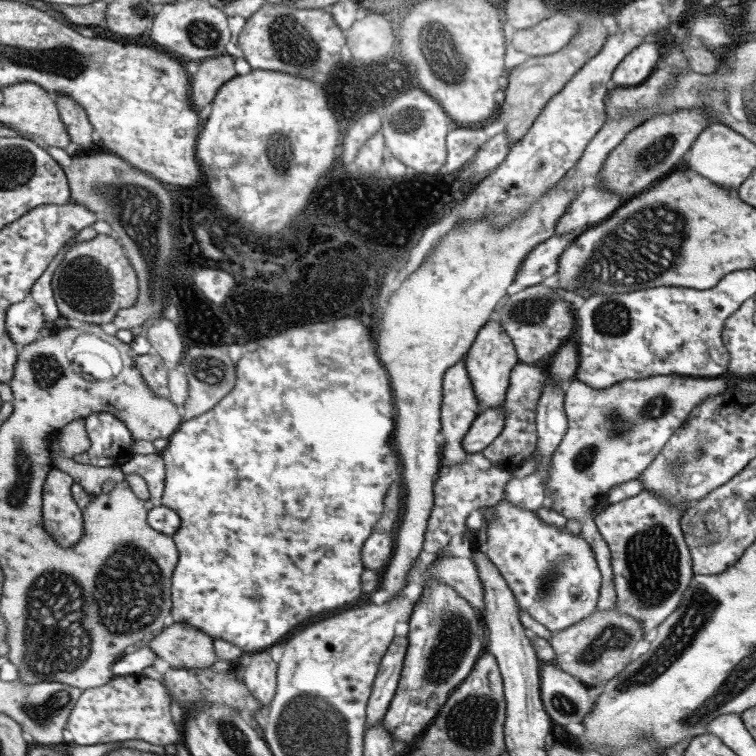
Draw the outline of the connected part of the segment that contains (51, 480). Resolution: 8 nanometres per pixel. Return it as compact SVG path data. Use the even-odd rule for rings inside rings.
M47 469L42 488L42 526L46 533L63 548L73 546L83 532L82 512L77 508L70 492L72 484L73 480L62 470Z

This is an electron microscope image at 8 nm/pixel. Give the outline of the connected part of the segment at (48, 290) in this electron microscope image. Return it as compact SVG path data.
M60 250L52 261L45 267L45 270L40 274L40 277L33 283L30 288L28 297L32 300L43 313L43 330L50 331L54 329L53 322L57 320L58 310L56 302L53 298L53 291L50 285L53 271L56 270L57 265L61 262L67 250Z

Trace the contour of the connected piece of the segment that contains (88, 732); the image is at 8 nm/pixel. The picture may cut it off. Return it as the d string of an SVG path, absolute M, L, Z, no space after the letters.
M125 675L112 679L99 688L82 690L66 720L71 743L105 744L124 740L142 740L155 746L174 744L180 736L169 713L170 696L156 679L142 675Z

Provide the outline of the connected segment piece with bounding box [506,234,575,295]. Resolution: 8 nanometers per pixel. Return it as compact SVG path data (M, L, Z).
M554 235L533 247L518 266L513 282L507 287L507 295L539 284L545 278L553 276L556 272L559 255L574 239L573 235Z

